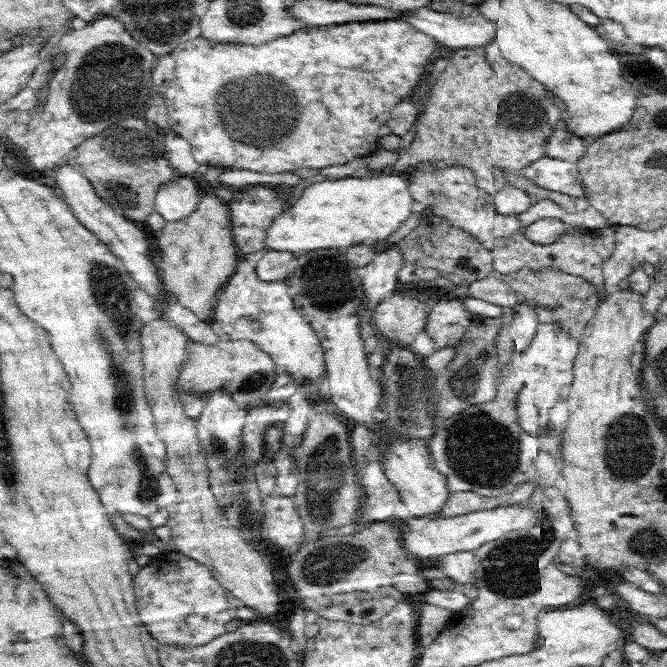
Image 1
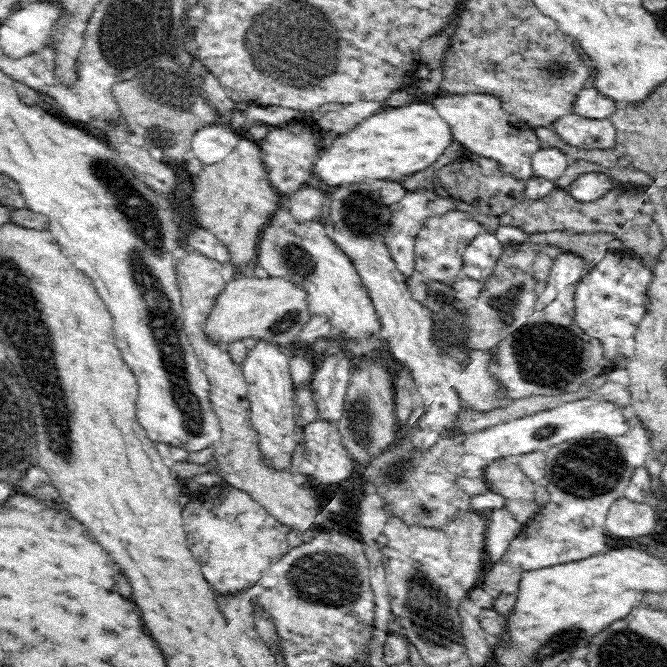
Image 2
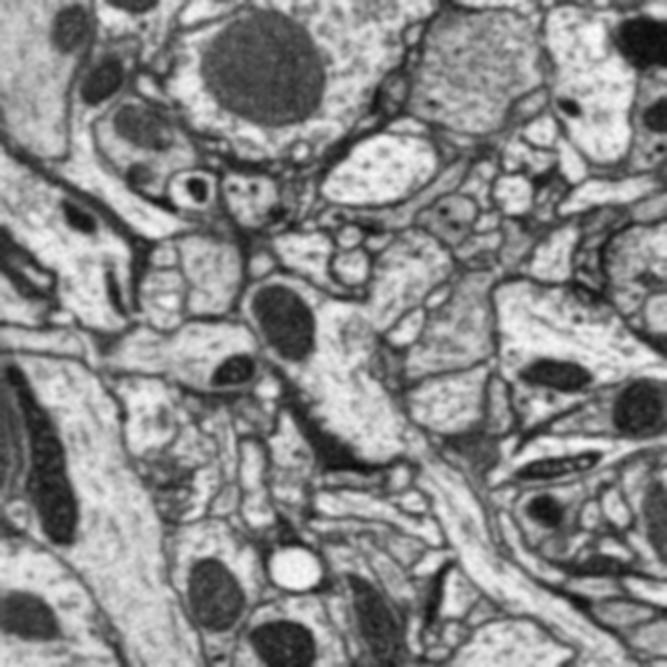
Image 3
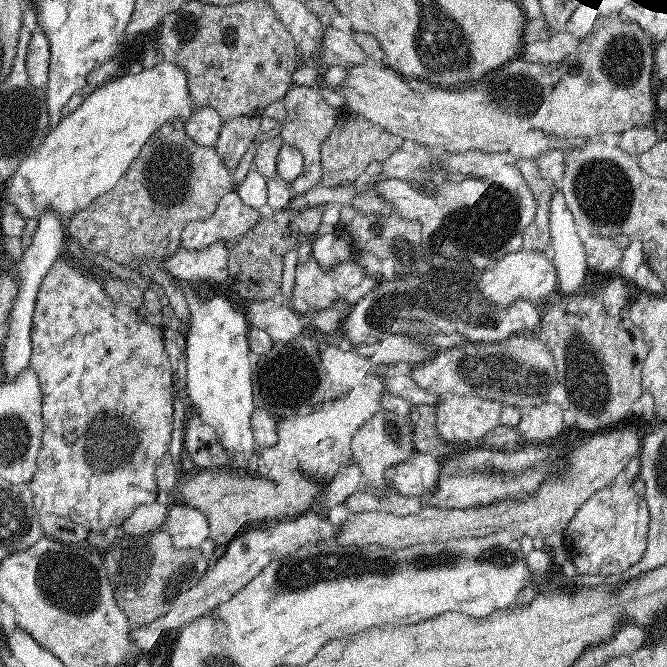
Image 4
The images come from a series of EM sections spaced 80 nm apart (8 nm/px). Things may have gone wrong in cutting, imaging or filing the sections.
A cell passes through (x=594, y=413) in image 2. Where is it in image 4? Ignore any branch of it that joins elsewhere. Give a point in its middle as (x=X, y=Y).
(x=570, y=256)

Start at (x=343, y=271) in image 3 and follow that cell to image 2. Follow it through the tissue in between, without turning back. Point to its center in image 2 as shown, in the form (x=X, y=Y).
(x=408, y=215)

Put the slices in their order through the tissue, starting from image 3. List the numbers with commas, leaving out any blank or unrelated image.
3, 2, 1, 4

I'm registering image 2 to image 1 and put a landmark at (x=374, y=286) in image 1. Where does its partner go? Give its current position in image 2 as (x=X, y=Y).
(x=409, y=215)

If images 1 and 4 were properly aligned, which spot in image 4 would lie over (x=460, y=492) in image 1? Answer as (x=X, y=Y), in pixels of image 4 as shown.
(x=526, y=241)

